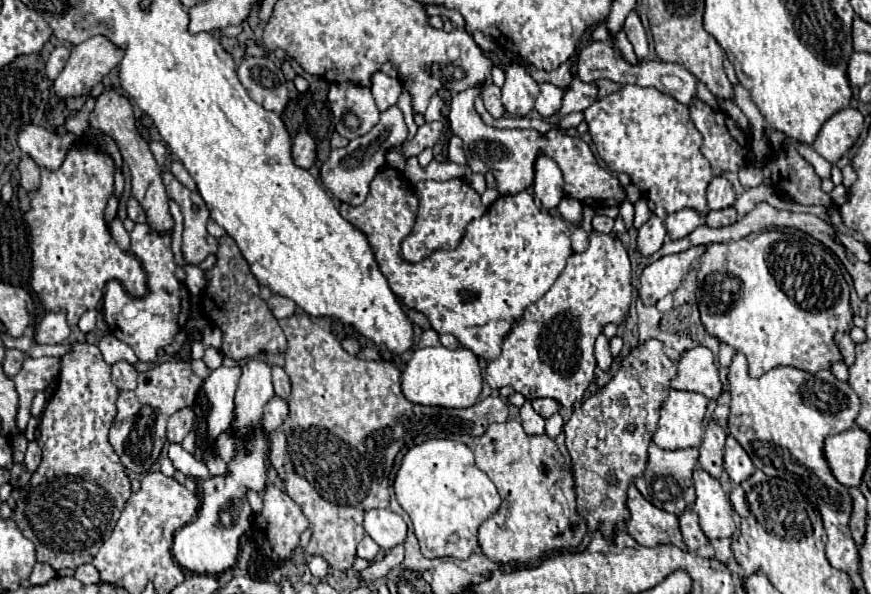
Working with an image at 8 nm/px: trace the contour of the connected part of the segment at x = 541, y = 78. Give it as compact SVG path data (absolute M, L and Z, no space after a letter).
M571 61L563 63L558 69L554 70L553 73L547 73L547 71L539 71L535 69L533 65L527 67L527 71L535 77L537 83L550 82L560 88L566 88L572 79L570 73Z

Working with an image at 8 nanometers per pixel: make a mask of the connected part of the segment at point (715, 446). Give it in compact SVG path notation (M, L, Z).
M709 421L701 447L699 447L699 465L717 479L723 475L725 437L727 437L727 431L721 425L717 425L715 421Z

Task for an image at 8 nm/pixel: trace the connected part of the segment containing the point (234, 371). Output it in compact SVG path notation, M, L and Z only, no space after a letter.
M219 367L215 369L205 381L203 389L209 397L211 411L207 417L209 435L233 435L233 421L235 421L235 389L241 377L241 367Z

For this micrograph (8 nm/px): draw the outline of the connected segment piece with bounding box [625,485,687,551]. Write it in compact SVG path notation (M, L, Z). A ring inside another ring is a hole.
M629 485L629 491L627 491L627 501L625 501L625 507L629 509L629 519L625 523L627 527L627 533L643 547L655 547L655 545L675 545L679 549L687 549L683 539L681 539L681 531L679 531L679 523L677 523L677 515L671 515L663 509L657 509L655 505L651 505L649 501L643 499L643 495L637 491L637 487Z

